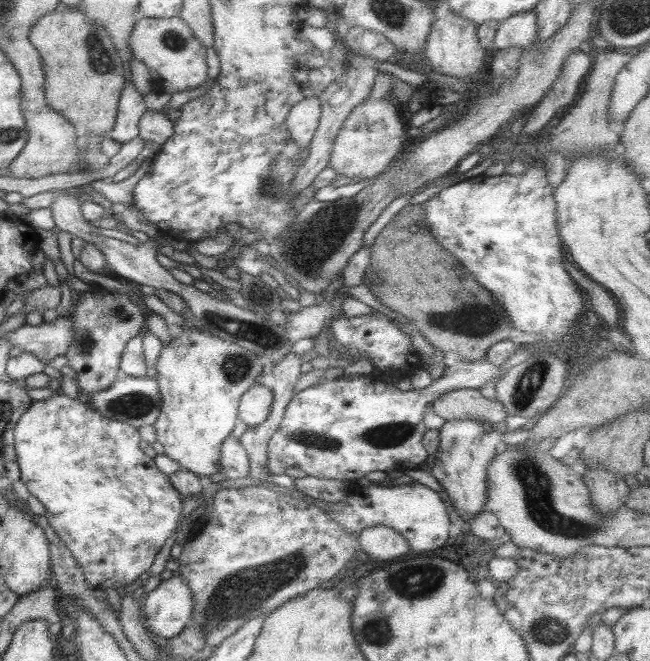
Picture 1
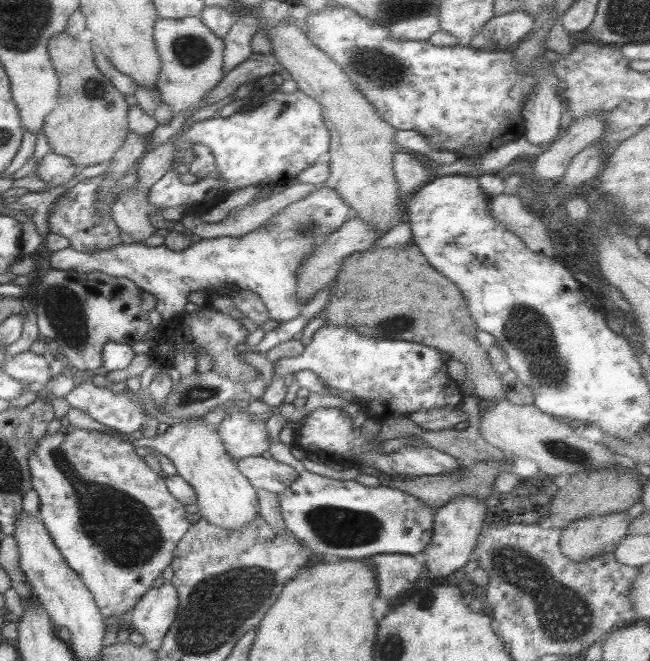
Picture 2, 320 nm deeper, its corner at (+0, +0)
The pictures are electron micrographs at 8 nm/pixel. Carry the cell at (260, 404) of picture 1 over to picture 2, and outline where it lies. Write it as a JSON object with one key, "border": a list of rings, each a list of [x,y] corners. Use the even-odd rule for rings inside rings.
{"border":[[[236,404],[229,416],[224,416],[216,426],[219,441],[233,462],[260,456],[271,444],[265,422],[246,414],[244,404]]]}

